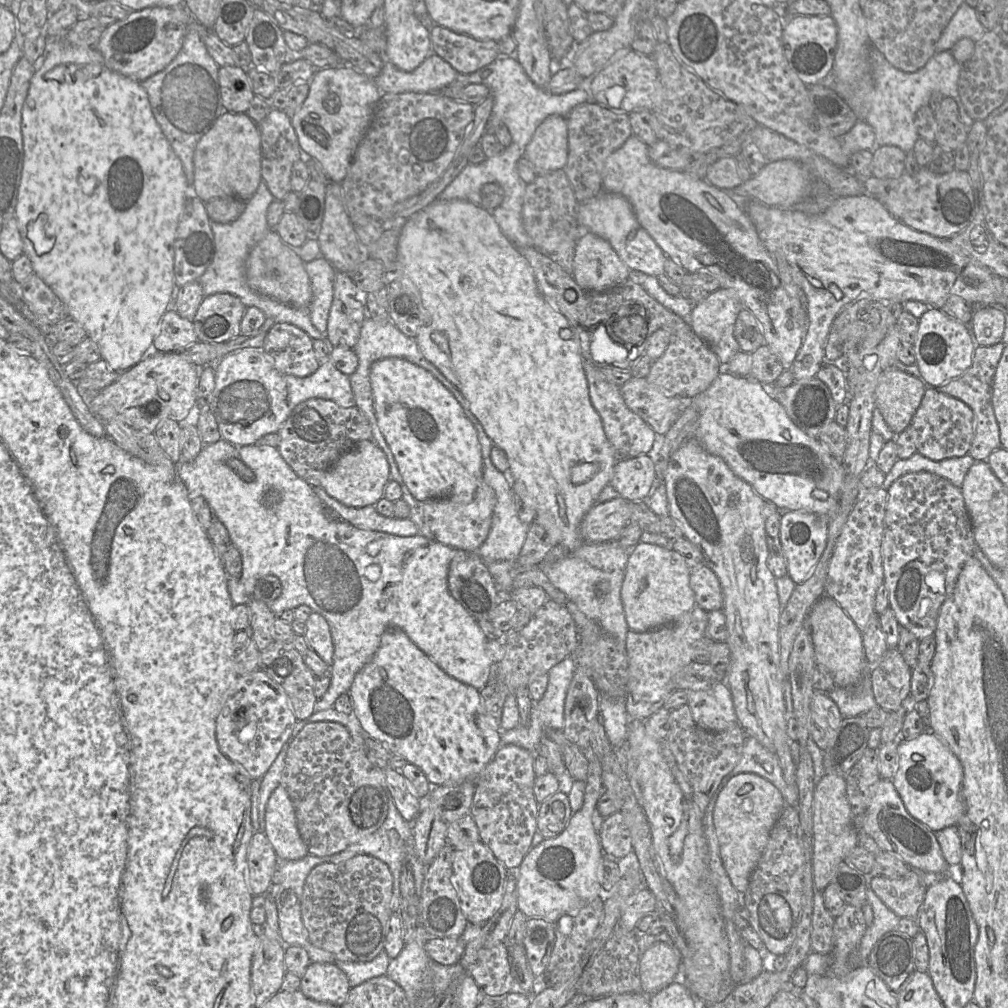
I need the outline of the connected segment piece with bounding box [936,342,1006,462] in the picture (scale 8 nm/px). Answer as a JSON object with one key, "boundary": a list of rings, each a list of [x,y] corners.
{"boundary":[[[999,342],[992,346],[975,348],[973,362],[968,371],[960,378],[951,380],[936,388],[944,394],[960,399],[972,409],[975,417],[975,432],[968,455],[975,462],[987,461],[993,451],[1002,447],[1000,429],[993,408],[992,393],[994,376],[1005,345]]]}

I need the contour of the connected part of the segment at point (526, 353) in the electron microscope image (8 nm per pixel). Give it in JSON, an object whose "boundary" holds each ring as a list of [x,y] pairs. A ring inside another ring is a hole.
{"boundary":[[[437,199],[425,209],[411,216],[403,227],[398,242],[398,257],[401,273],[410,278],[417,286],[424,306],[423,325],[415,340],[424,357],[431,362],[469,402],[470,410],[482,425],[494,446],[506,453],[509,462],[509,479],[514,495],[519,496],[536,511],[533,522],[539,523],[546,531],[553,546],[562,546],[568,553],[584,543],[580,536],[580,525],[586,513],[596,503],[600,492],[609,485],[616,464],[614,452],[604,430],[600,416],[594,409],[580,354],[580,340],[573,331],[568,319],[555,310],[543,297],[534,277],[534,272],[520,253],[520,250],[503,234],[495,221],[492,210],[464,200]]]}

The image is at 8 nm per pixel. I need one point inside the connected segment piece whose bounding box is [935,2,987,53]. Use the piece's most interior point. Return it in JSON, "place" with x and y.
{"place":[964,24]}

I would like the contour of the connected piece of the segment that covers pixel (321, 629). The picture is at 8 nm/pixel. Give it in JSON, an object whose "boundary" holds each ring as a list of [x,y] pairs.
{"boundary":[[[312,611],[305,625],[306,632],[304,637],[308,646],[331,667],[333,664],[334,646],[327,621],[322,615]]]}

